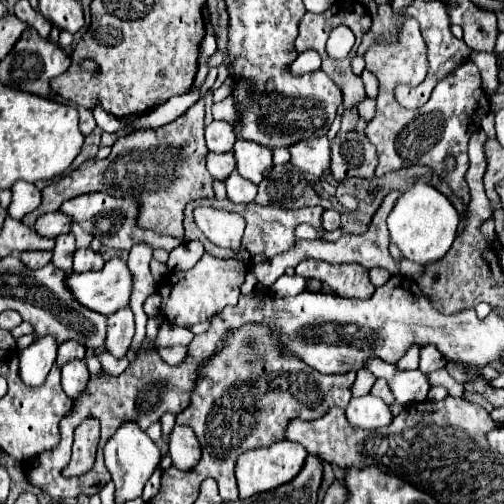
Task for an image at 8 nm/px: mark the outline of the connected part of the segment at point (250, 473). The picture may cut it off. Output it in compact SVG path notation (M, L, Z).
M286 439L278 441L270 447L252 449L252 451L242 453L236 461L236 479L238 479L240 499L248 499L254 493L270 491L270 489L280 487L282 483L294 479L298 475L298 471L304 467L306 457L308 457L306 449L302 449L298 443L292 443Z

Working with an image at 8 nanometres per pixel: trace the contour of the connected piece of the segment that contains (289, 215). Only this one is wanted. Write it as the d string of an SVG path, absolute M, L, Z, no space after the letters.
M230 199L220 201L222 209L224 209L224 205L226 207L230 205L230 211L236 211L236 213L244 215L244 219L246 219L246 237L242 239L242 249L246 249L252 257L258 257L258 259L266 259L266 257L272 259L274 255L280 255L280 253L288 251L296 241L294 229L300 223L308 223L308 225L316 227L318 231L324 231L322 223L320 223L320 217L324 213L322 207L302 207L298 211L286 211L286 209L276 209L276 207L262 207L262 205L256 205L256 203L236 205Z

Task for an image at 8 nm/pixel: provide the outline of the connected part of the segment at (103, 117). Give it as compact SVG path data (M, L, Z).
M96 105L92 111L94 111L96 123L98 123L98 127L100 127L102 131L106 131L106 133L118 133L118 131L126 131L126 123L124 123L124 121L120 121L118 117L114 117L114 115L106 113L106 111L104 111L100 105Z

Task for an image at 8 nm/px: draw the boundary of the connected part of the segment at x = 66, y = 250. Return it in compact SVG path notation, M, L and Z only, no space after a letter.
M68 233L68 235L60 235L56 239L56 247L52 251L52 265L58 267L60 271L66 271L66 275L72 273L72 257L74 257L74 235Z

